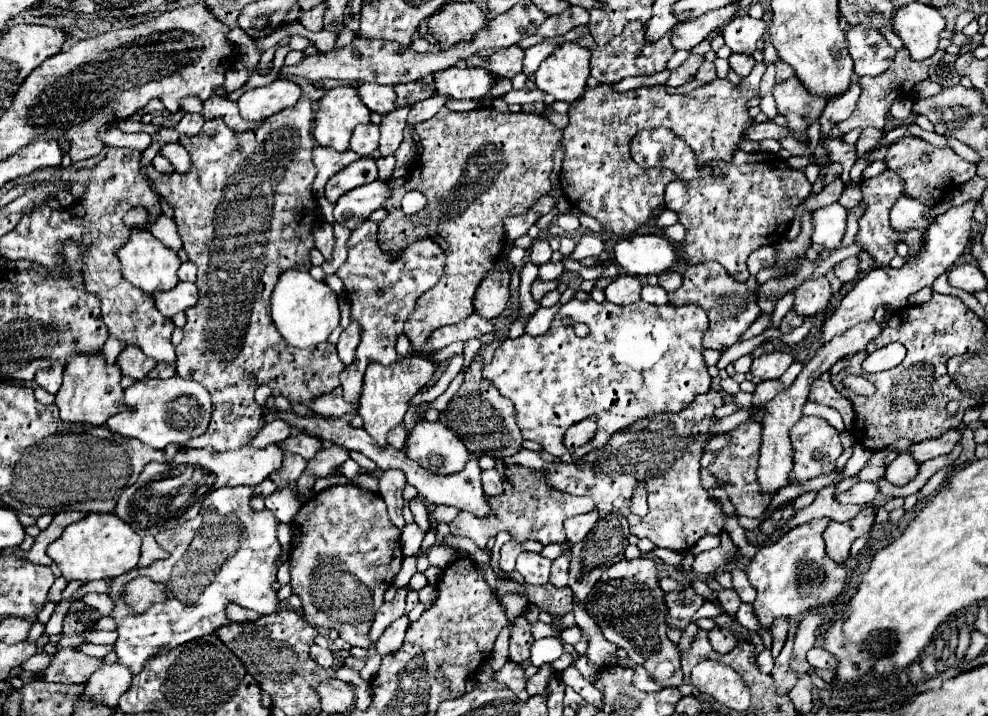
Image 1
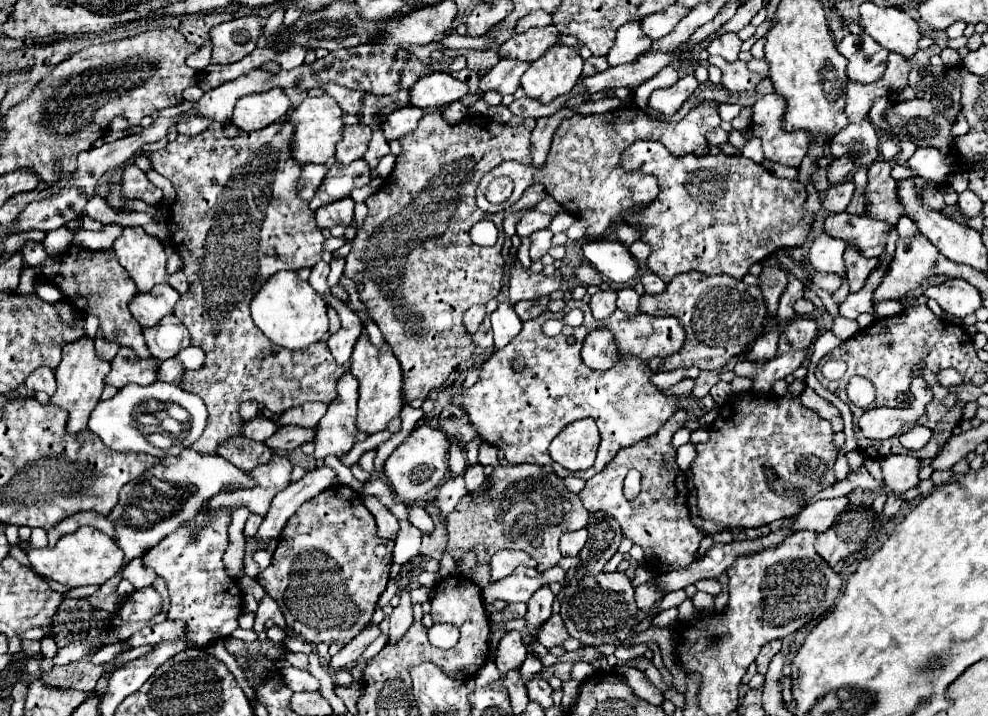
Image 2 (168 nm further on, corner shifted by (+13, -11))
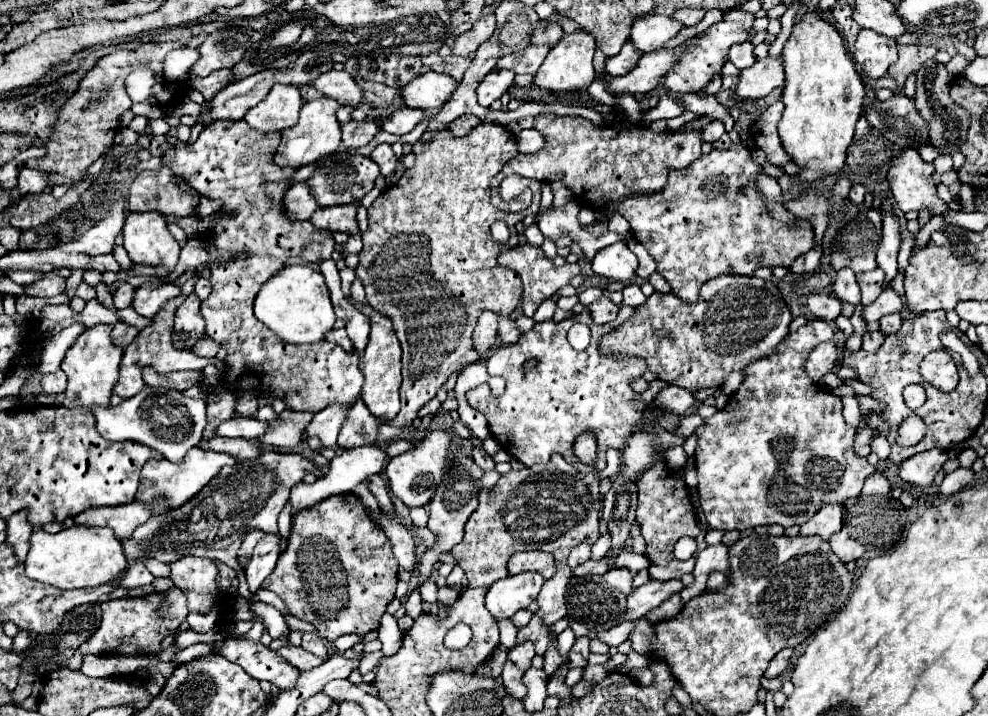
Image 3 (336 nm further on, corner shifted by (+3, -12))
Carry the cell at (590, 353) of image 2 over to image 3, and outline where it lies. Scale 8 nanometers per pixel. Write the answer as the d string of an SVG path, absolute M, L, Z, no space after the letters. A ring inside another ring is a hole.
M725 274L707 280L701 288L699 302L695 304L685 304L673 292L651 294L625 324L621 324L611 334L603 336L601 352L615 356L641 356L647 362L649 372L653 372L659 380L695 392L701 388L721 386L729 372L741 372L743 368L747 368L749 362L773 352L773 348L789 334L791 322L791 310L771 280Z

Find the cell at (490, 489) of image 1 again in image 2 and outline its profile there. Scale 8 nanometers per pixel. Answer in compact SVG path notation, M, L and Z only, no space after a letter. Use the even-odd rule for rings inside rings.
M473 465L473 467L467 467L465 473L463 473L463 479L465 479L465 487L469 491L475 491L483 481L485 481L485 473L483 473L483 465Z

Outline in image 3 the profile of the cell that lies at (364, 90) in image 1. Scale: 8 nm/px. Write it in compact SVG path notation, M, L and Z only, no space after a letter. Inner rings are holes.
M329 70L319 74L315 80L311 80L311 86L315 86L323 96L349 106L357 106L363 98L363 90L351 76L347 76L345 70Z

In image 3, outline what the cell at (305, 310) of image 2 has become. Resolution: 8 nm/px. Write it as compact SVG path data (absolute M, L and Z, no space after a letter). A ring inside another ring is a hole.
M285 266L269 278L255 296L255 316L269 326L281 340L293 344L311 344L325 338L335 324L335 312L323 274L311 266Z

